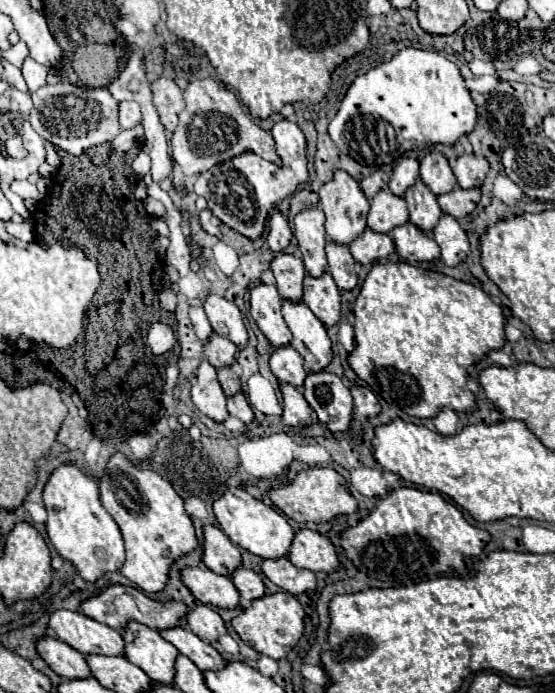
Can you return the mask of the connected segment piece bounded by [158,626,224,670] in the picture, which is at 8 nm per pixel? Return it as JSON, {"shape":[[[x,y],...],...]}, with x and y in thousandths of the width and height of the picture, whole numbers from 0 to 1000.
{"shape":[[[314,903],[314,906],[295,906],[285,909],[295,924],[303,924],[317,938],[332,947],[339,947],[360,967],[393,967],[404,961],[400,947],[368,924],[360,924],[353,915],[346,915],[332,903]]]}

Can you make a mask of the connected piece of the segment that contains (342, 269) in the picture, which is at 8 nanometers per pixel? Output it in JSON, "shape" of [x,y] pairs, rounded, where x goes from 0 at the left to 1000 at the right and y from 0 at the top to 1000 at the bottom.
{"shape":[[[587,349],[587,367],[591,367],[591,392],[598,395],[605,413],[613,418],[634,418],[645,407],[641,395],[641,375],[634,372],[627,355],[609,349]]]}

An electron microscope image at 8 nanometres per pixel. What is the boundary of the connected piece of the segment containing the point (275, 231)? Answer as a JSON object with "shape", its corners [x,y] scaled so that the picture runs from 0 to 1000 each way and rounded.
{"shape":[[[494,303],[486,312],[486,335],[479,343],[483,358],[494,364],[505,364],[523,352],[523,343],[526,343],[526,332],[523,332],[519,315],[505,303]]]}

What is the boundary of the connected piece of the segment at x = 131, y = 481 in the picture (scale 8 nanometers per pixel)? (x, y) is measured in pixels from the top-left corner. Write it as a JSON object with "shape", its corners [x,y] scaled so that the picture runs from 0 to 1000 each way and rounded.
{"shape":[[[209,652],[198,661],[191,681],[180,690],[180,722],[184,722],[184,730],[195,736],[195,742],[205,747],[205,753],[213,756],[220,773],[223,773],[227,811],[216,820],[216,825],[234,840],[241,840],[249,848],[256,848],[259,854],[288,854],[295,848],[299,837],[303,837],[306,814],[321,802],[328,802],[328,799],[335,799],[335,797],[342,797],[357,788],[346,750],[332,736],[332,722],[317,713],[317,707],[310,704],[310,698],[299,690],[292,690],[288,684],[281,684],[270,675],[241,672],[220,652]]]}

